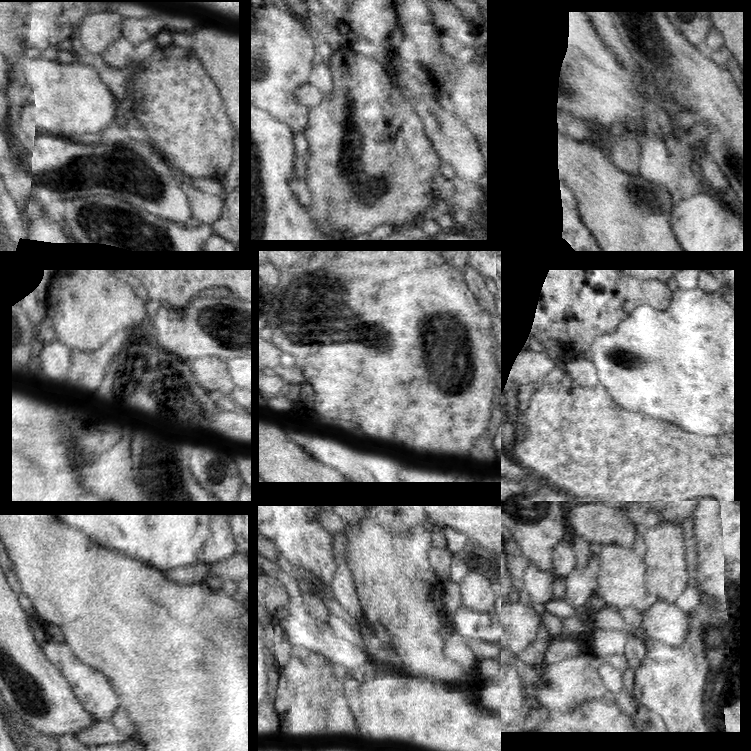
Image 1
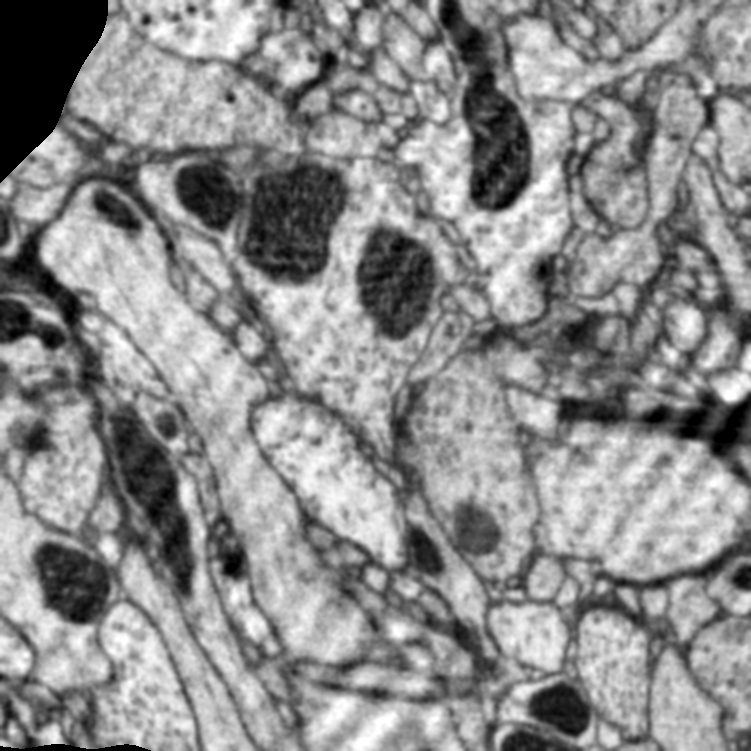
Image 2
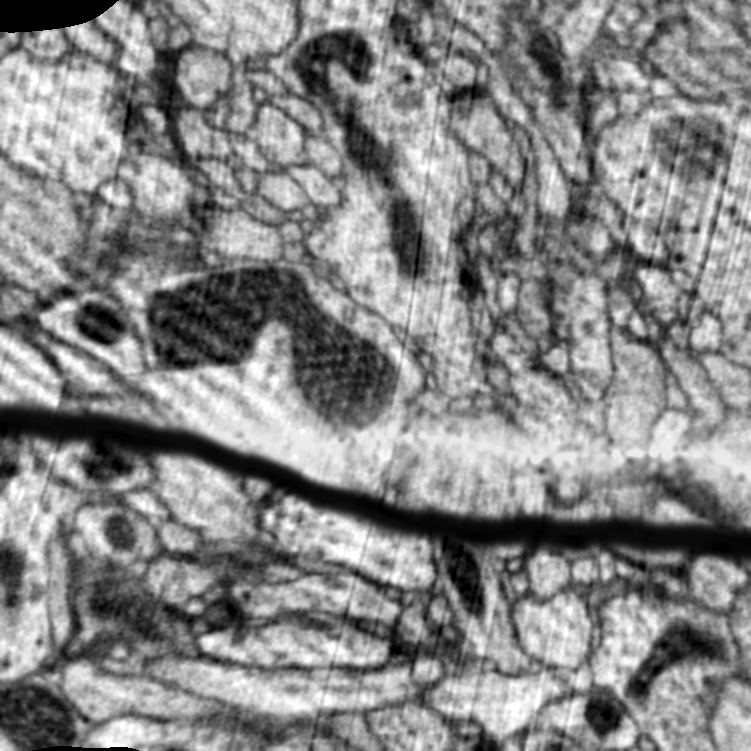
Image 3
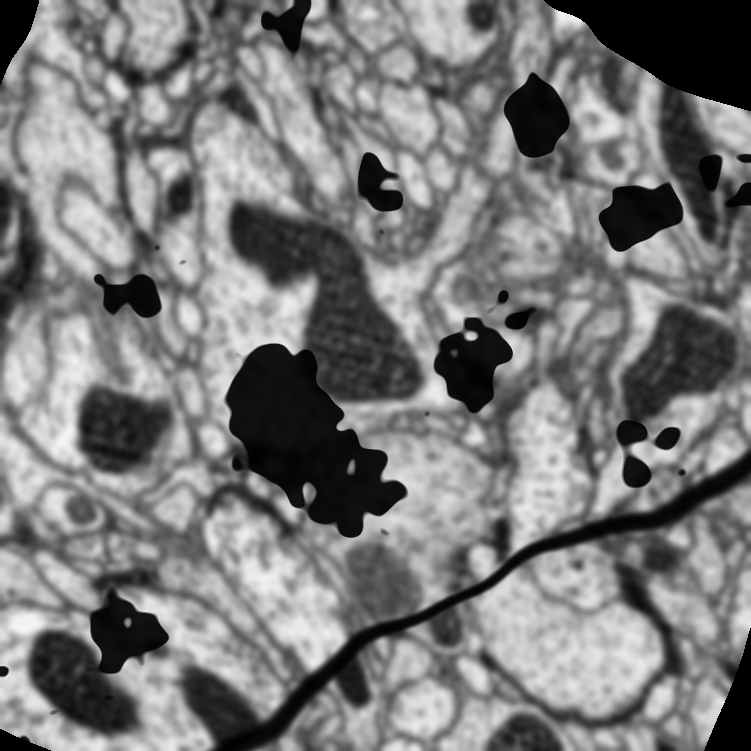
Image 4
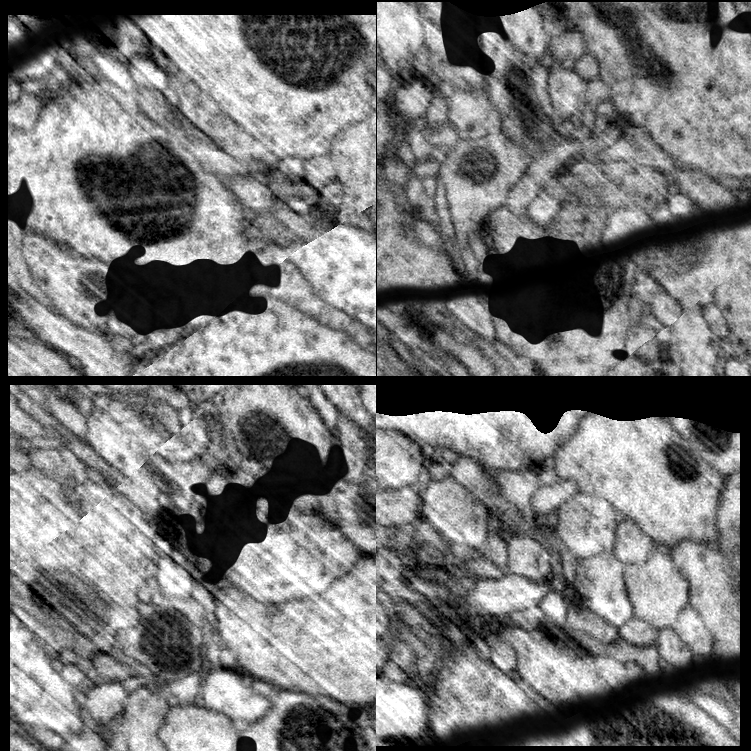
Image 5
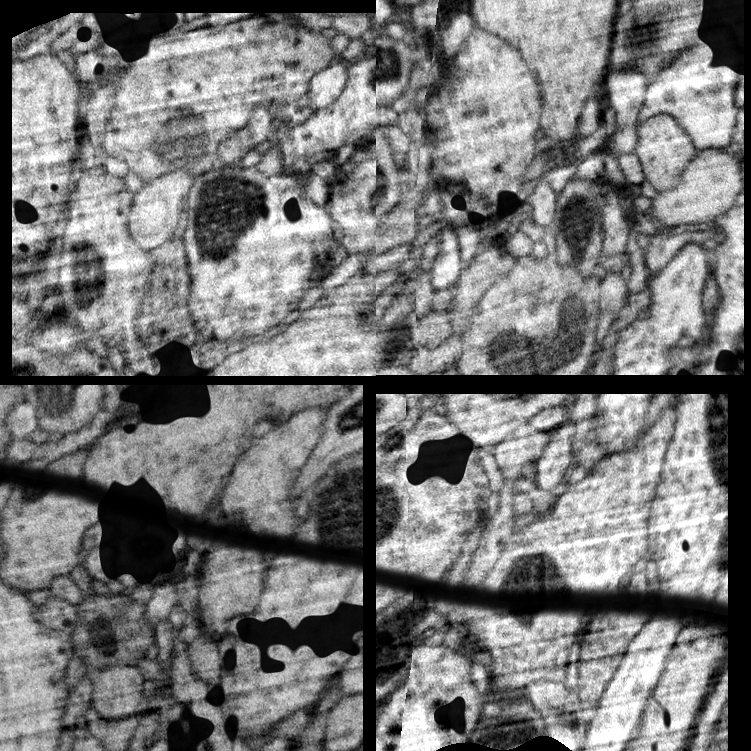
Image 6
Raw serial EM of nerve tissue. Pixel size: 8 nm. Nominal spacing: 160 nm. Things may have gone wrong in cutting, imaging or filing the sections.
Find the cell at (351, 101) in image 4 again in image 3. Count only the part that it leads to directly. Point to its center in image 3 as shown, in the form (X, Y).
(197, 138)

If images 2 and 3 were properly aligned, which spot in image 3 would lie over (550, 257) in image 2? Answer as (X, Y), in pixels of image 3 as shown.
(483, 343)

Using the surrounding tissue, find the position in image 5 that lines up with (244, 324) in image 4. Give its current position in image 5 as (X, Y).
(198, 50)

